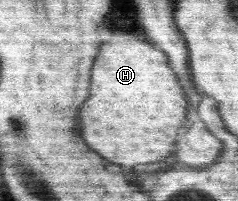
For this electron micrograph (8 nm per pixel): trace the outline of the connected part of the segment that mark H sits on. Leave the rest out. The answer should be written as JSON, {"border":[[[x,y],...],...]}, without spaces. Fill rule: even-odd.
{"border":[[[114,29],[113,38],[111,38],[109,42],[105,42],[105,44],[101,44],[99,54],[97,54],[95,59],[95,64],[93,64],[93,68],[91,68],[91,90],[89,90],[87,102],[85,102],[85,104],[81,103],[81,110],[79,110],[79,122],[81,122],[81,124],[78,124],[78,126],[81,126],[81,136],[85,138],[85,144],[87,144],[90,150],[95,150],[95,152],[99,153],[105,160],[121,165],[129,172],[134,171],[140,165],[148,165],[149,163],[159,162],[163,159],[170,160],[170,162],[173,161],[177,137],[189,126],[189,123],[187,123],[189,104],[184,95],[186,92],[183,92],[182,86],[177,80],[177,76],[173,74],[173,70],[167,66],[167,60],[168,56],[165,56],[165,52],[150,45],[142,36],[124,32],[123,30],[119,31],[118,29]]]}

